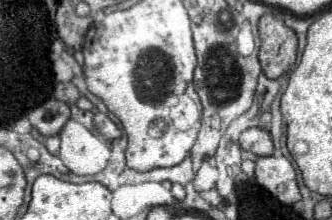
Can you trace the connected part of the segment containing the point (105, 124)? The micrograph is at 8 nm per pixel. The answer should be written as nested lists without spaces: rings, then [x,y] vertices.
[[[97,113],[95,115],[95,121],[93,121],[93,125],[95,125],[95,129],[103,135],[103,137],[107,137],[109,141],[113,141],[113,139],[119,139],[121,137],[121,131],[119,131],[119,127],[105,115],[105,113]]]

